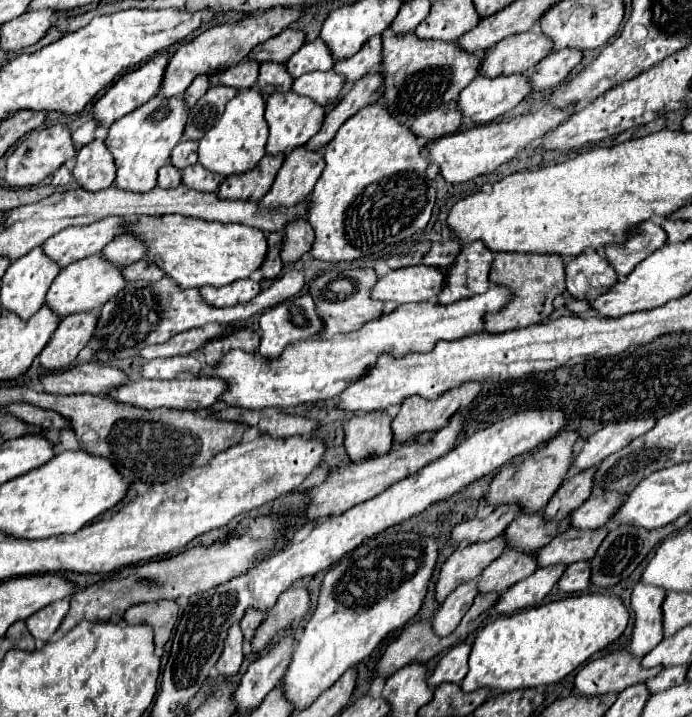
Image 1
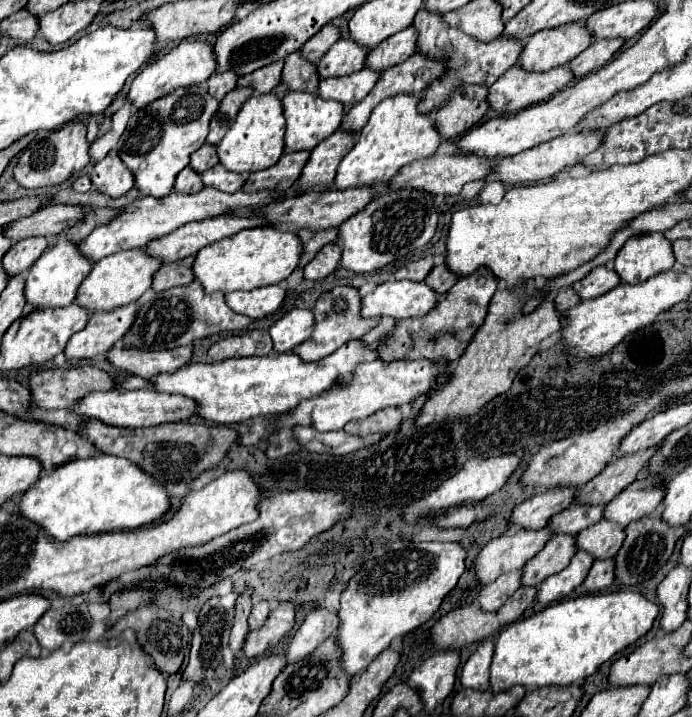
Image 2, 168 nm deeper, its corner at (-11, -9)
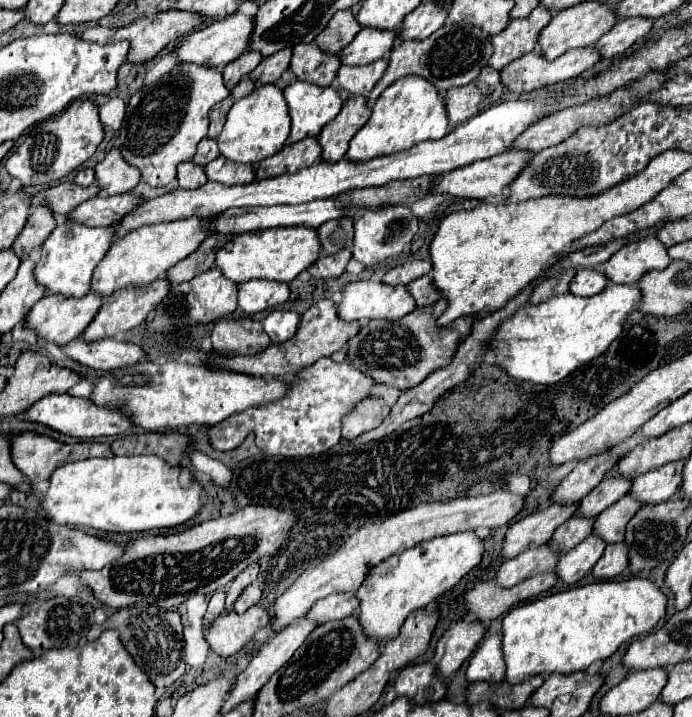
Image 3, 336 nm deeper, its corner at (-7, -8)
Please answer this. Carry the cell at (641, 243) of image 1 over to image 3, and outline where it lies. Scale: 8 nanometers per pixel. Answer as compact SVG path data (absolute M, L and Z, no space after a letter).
M646 236L624 244L608 262L604 274L612 284L636 284L646 272L662 270L670 264L664 244L656 236Z

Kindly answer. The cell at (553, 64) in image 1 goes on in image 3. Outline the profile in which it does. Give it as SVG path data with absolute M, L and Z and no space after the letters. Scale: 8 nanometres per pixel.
M640 16L620 20L610 32L606 32L596 42L602 58L612 58L612 56L624 54L634 42L642 40L650 32L652 24L654 22L650 18L640 18Z

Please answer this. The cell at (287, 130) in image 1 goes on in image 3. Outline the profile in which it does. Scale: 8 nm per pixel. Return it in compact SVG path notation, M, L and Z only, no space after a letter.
M302 80L288 84L284 88L284 96L292 118L292 132L288 142L318 136L322 126L334 120L344 104L340 94L332 86L324 88Z

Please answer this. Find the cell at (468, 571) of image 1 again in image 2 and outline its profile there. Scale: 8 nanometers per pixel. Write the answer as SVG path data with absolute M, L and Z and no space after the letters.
M550 529L504 533L480 549L474 559L474 573L484 587L508 571L518 571L550 539Z

